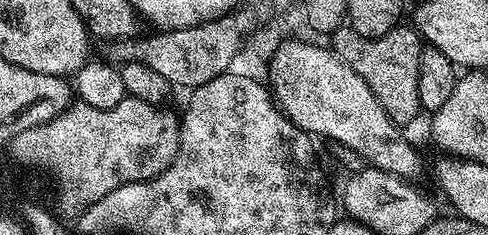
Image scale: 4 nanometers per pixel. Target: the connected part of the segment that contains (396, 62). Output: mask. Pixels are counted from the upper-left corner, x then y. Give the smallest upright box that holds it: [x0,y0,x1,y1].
[332,27,424,127]

